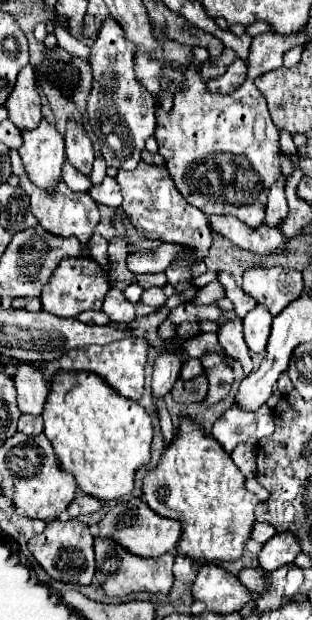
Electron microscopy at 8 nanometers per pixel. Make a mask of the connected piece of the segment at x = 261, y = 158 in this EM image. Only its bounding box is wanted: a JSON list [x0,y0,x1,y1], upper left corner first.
[155,66,279,228]

